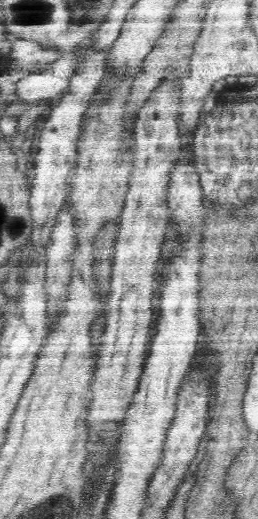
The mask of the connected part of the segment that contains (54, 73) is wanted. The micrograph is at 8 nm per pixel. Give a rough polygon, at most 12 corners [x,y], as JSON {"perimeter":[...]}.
{"perimeter":[[69,56],[17,83],[20,100],[46,101],[68,90]]}

